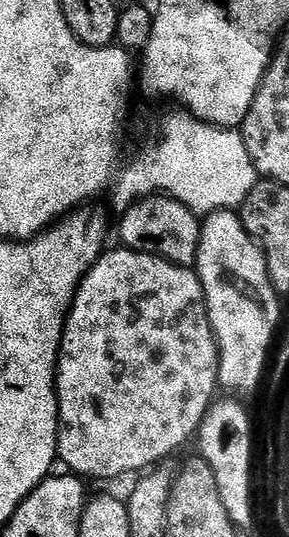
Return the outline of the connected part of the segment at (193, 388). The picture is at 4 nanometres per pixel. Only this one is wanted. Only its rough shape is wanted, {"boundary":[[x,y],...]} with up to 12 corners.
{"boundary":[[117,246],[73,295],[57,455],[156,465],[218,388],[196,271]]}

